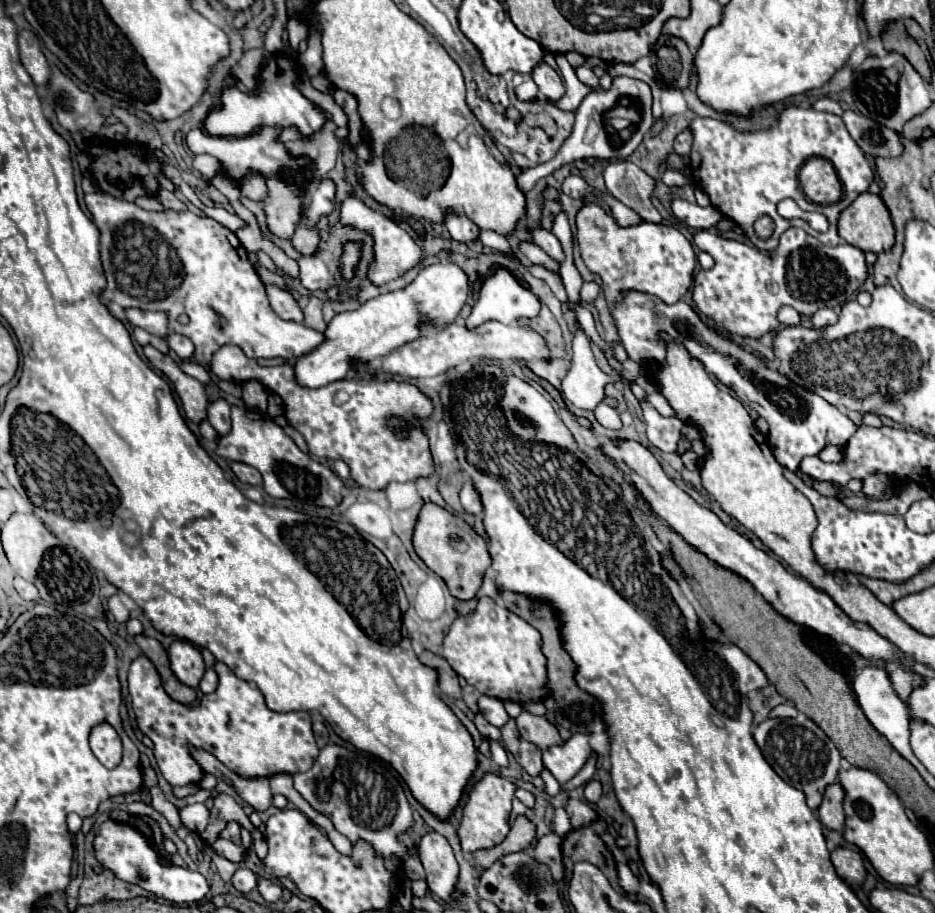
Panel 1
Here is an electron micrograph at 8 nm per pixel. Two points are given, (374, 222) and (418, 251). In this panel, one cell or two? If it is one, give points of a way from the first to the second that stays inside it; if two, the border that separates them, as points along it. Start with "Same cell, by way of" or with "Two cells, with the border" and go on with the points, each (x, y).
Same cell, by way of (386, 235)

